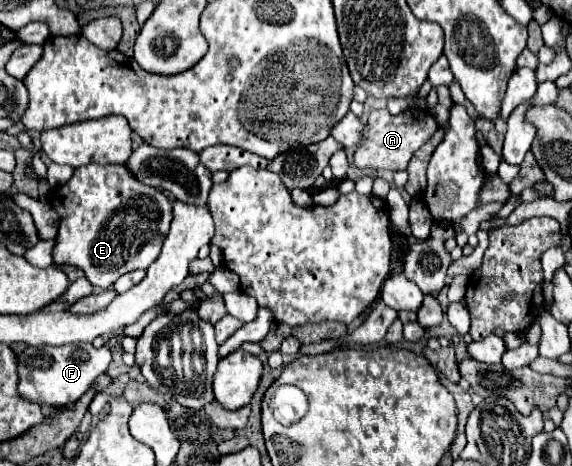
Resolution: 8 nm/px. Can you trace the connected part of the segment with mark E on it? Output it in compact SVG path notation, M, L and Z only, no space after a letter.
M124 164L76 168L70 182L52 190L52 206L60 216L54 262L78 266L90 284L102 290L126 272L146 270L158 258L172 222L168 196L158 188L140 184Z

